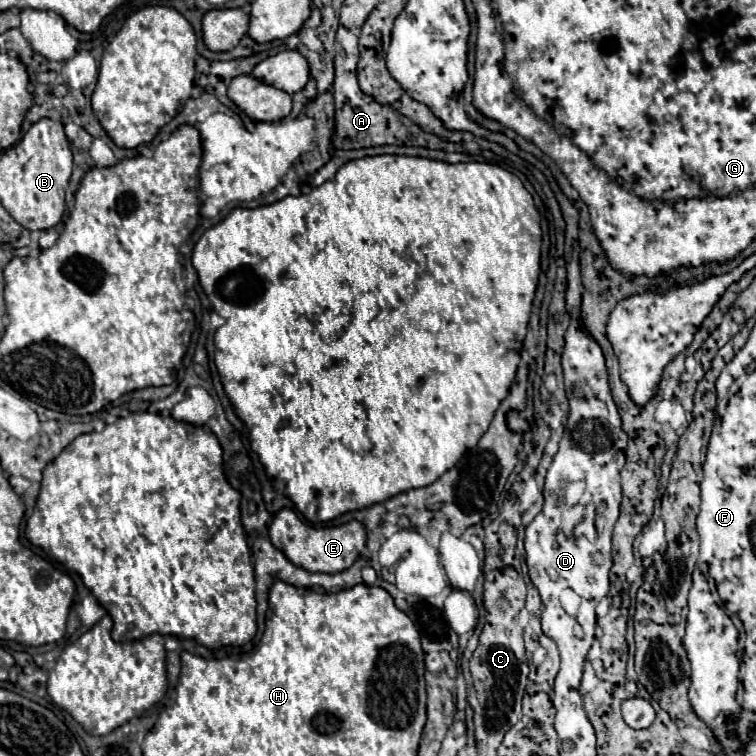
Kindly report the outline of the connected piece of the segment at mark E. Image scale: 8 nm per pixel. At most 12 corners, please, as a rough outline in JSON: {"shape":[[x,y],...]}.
{"shape":[[291,508],[269,538],[295,566],[337,574],[361,554],[359,520],[311,526]]}

